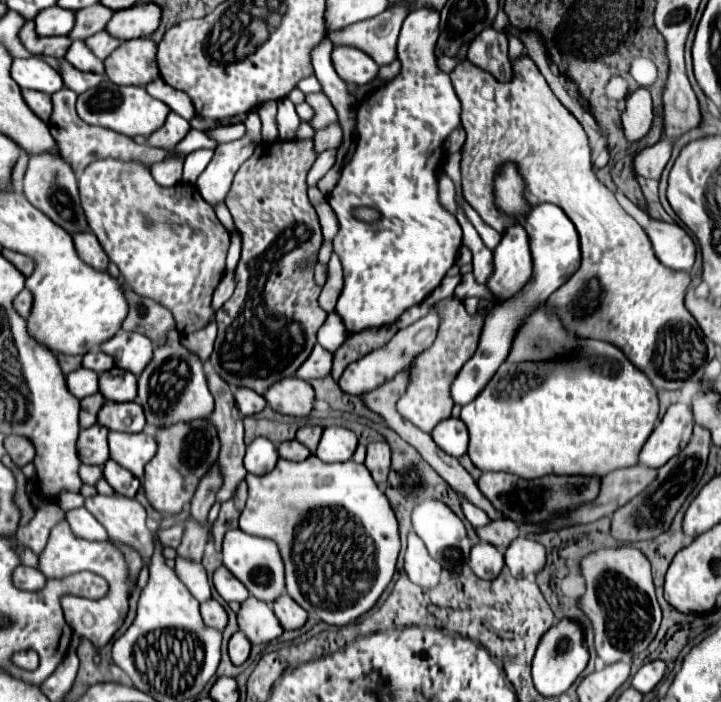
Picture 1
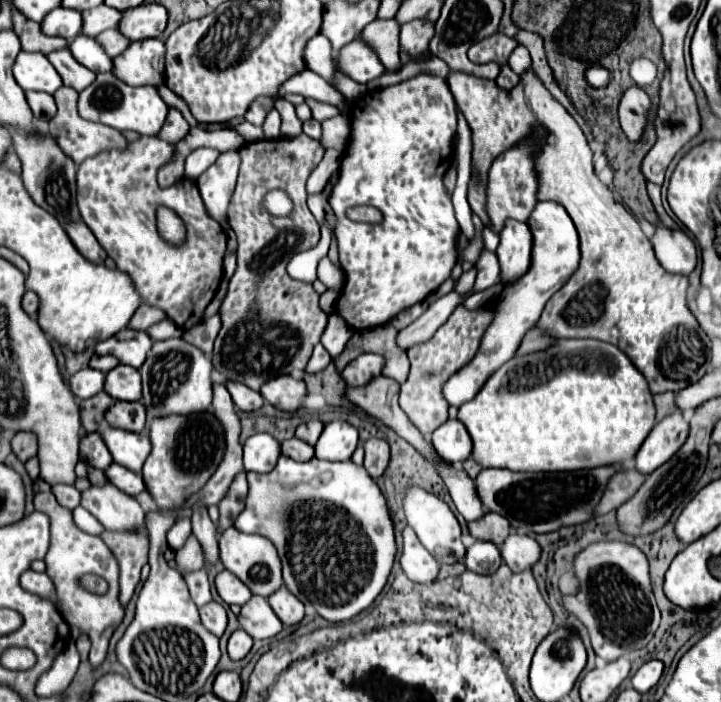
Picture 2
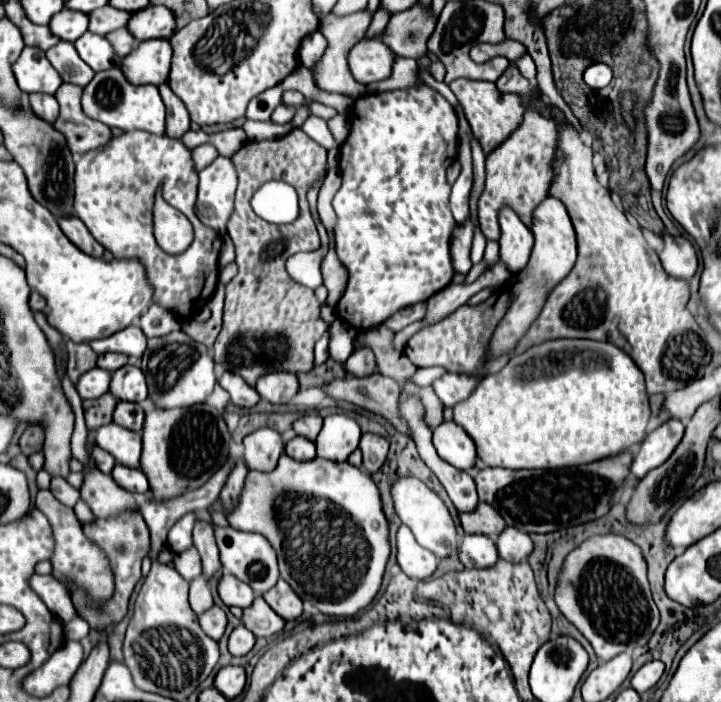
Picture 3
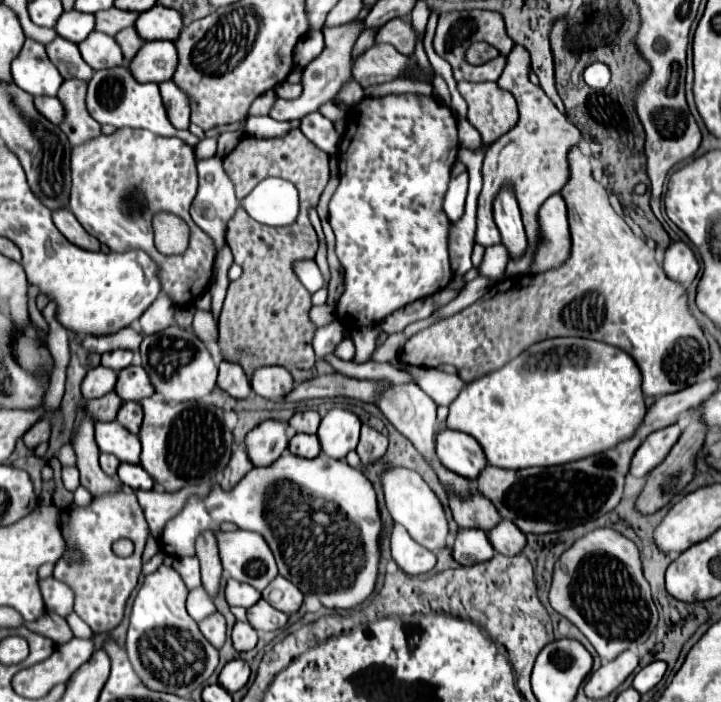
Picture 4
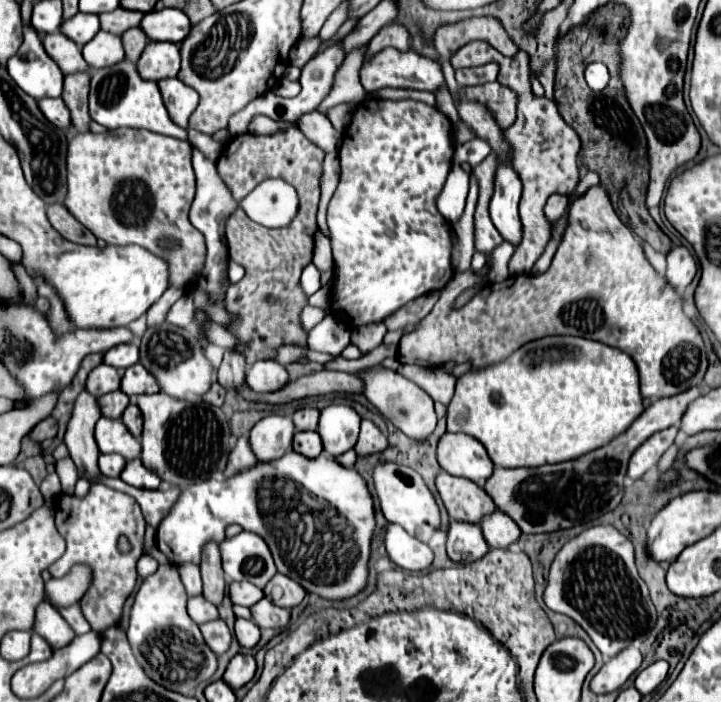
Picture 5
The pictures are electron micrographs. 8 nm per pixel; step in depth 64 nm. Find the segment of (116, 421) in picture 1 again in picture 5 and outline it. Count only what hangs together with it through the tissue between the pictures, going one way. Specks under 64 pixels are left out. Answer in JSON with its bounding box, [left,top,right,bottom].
[122,404,142,440]

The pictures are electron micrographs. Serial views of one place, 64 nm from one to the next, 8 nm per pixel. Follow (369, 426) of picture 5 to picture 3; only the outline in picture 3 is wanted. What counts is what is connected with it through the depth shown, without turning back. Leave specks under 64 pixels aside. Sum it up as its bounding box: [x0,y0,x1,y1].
[360,434,388,474]

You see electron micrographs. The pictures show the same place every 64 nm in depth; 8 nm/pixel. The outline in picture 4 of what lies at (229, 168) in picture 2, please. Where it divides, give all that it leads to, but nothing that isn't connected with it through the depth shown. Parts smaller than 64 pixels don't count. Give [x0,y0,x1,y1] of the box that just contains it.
[190,158,240,252]

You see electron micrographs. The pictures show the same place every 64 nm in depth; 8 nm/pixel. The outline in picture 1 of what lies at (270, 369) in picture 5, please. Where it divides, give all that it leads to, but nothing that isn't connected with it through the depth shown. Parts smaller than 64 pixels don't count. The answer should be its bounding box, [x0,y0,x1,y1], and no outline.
[264,378,314,416]

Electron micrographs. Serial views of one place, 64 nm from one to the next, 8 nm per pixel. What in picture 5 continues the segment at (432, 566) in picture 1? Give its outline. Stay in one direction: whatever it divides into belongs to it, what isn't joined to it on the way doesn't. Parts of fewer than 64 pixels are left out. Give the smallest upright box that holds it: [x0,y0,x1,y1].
[384,524,432,572]

